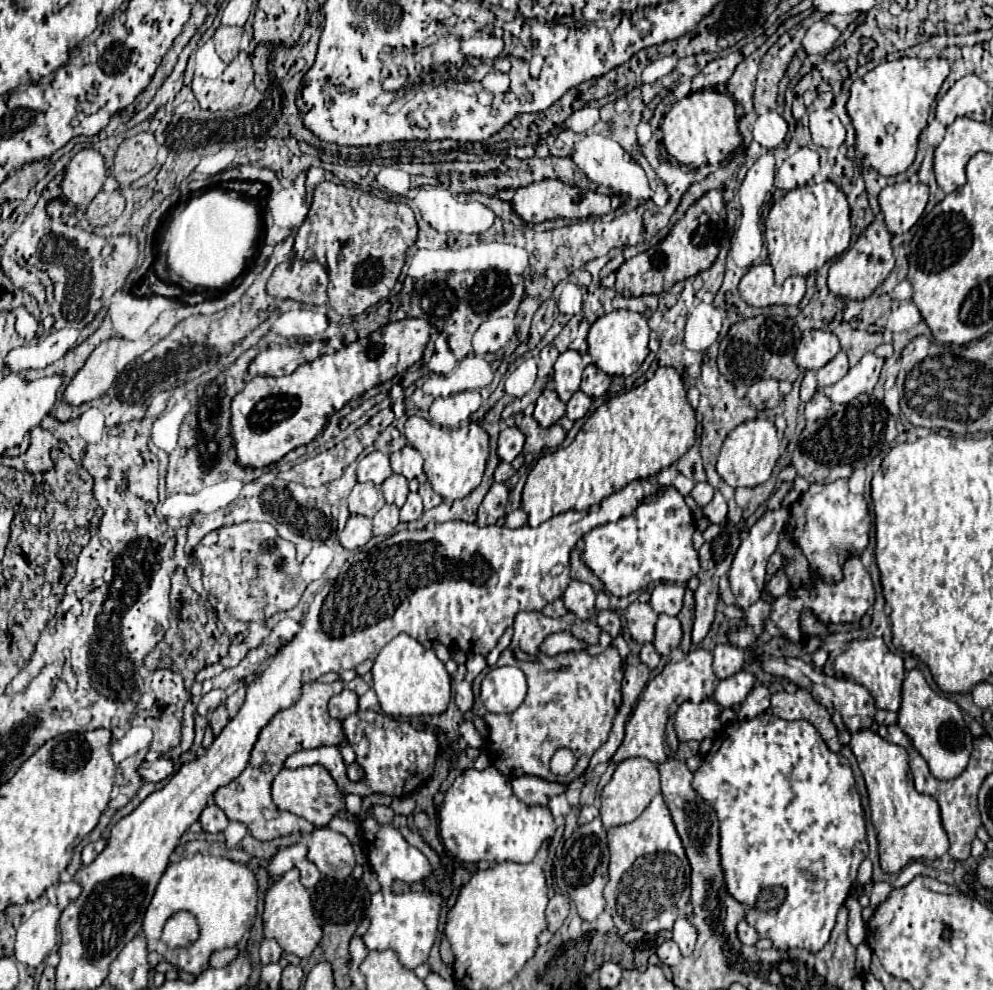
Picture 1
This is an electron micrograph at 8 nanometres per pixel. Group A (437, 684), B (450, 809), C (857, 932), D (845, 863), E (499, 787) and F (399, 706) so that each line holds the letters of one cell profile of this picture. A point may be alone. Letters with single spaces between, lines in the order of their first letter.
A F
B E
C
D

